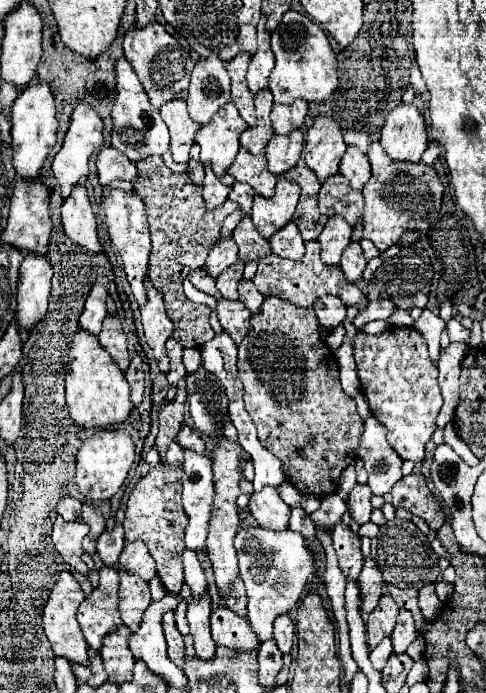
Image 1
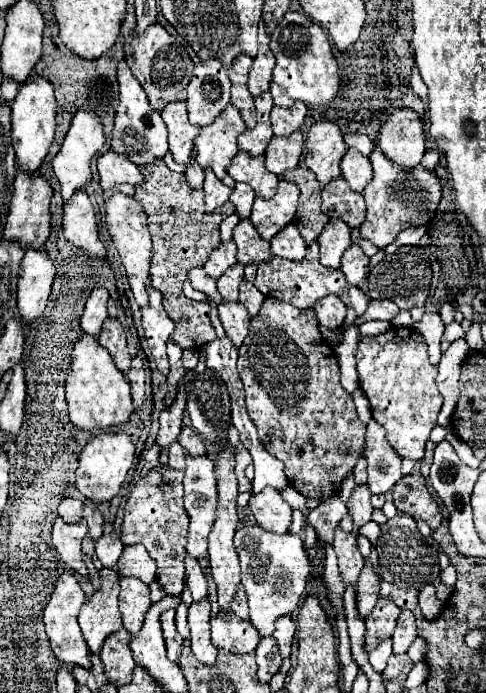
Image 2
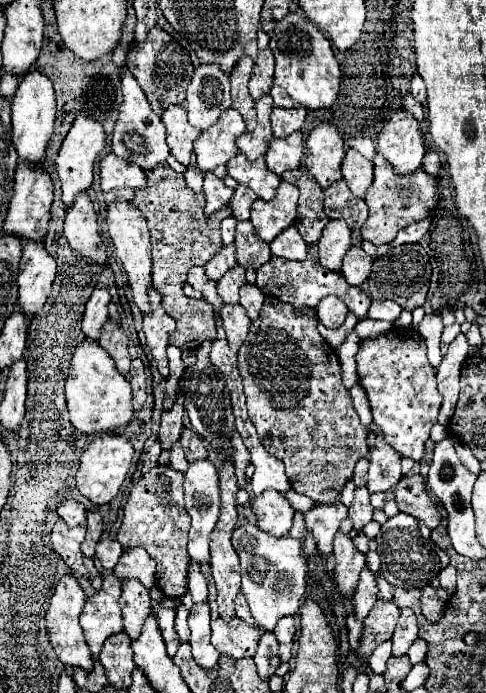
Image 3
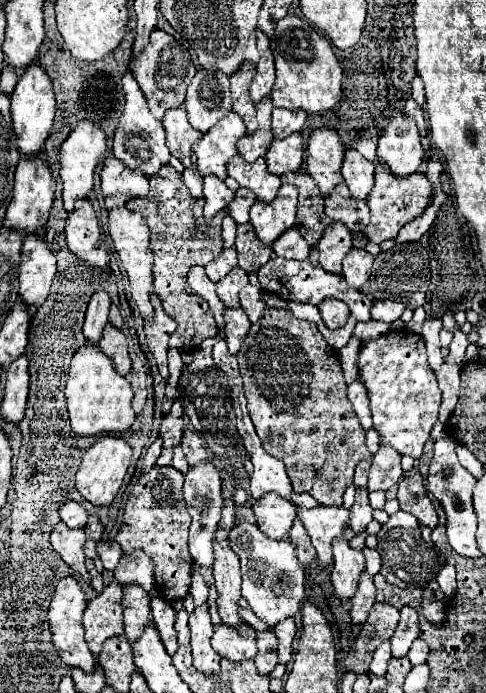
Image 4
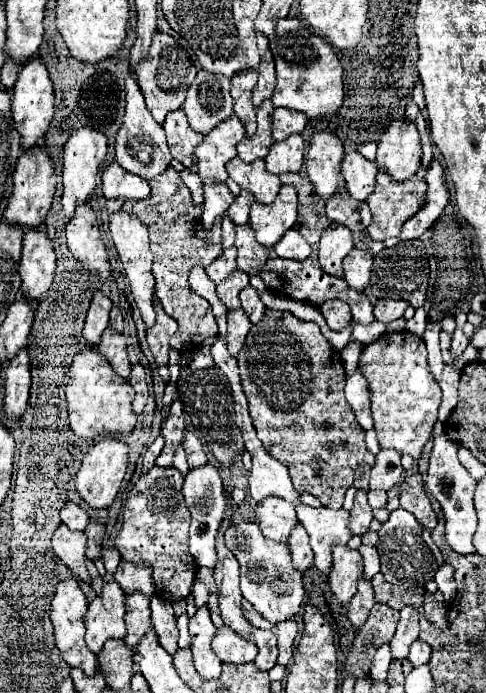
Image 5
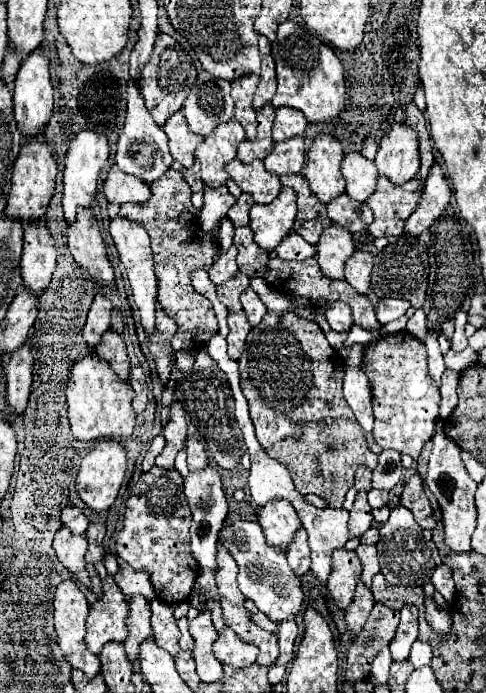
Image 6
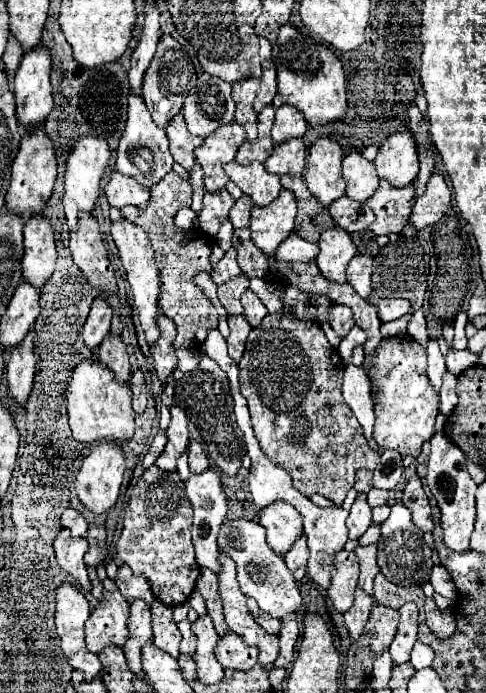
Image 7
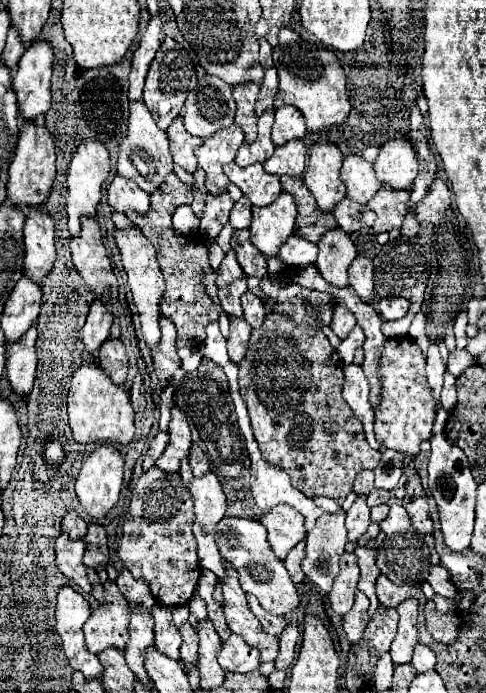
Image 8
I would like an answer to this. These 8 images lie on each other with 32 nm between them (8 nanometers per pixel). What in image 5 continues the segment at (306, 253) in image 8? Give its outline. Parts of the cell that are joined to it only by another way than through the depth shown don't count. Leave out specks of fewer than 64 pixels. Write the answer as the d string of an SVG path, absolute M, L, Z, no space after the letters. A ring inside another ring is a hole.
M292 228L288 230L274 246L274 252L276 256L280 258L292 258L292 260L304 260L312 254L312 248L310 244Z

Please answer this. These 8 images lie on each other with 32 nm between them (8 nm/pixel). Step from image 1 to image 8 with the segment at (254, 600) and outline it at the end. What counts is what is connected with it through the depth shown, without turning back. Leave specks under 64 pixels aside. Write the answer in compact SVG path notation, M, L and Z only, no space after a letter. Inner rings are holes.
M226 518L220 520L216 526L216 544L220 548L220 554L230 560L238 572L240 586L246 594L252 594L258 598L260 606L276 616L286 616L300 604L298 590L284 568L284 562L274 556L268 540L266 540L266 528L260 522L248 520L248 518Z

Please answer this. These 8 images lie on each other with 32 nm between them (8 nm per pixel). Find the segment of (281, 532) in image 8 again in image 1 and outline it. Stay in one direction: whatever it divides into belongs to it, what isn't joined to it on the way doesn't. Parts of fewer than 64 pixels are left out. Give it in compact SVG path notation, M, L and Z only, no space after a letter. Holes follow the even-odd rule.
M264 486L260 492L254 492L250 496L248 508L260 526L276 532L288 528L290 506L278 496L276 488Z

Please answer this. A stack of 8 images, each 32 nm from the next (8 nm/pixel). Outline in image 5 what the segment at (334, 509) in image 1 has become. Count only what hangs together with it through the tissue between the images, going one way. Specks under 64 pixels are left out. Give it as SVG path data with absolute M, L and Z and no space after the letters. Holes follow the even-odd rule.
M298 502L298 520L304 524L310 546L314 550L314 566L322 572L330 572L332 564L332 546L334 544L346 544L352 538L352 532L348 528L348 512L344 508L308 508L302 502Z

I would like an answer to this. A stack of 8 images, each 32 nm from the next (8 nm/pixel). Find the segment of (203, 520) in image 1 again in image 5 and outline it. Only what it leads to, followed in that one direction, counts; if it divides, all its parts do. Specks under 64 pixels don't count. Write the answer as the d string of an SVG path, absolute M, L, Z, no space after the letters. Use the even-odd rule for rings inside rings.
M204 464L204 466L192 468L186 474L186 478L184 478L182 494L184 494L186 506L188 506L190 516L192 516L192 524L190 524L190 554L192 554L194 562L198 566L214 568L216 566L214 538L216 538L216 532L220 528L220 520L222 520L224 508L226 508L226 498L224 498L224 490L222 490L222 478L220 478L218 470L212 464Z

